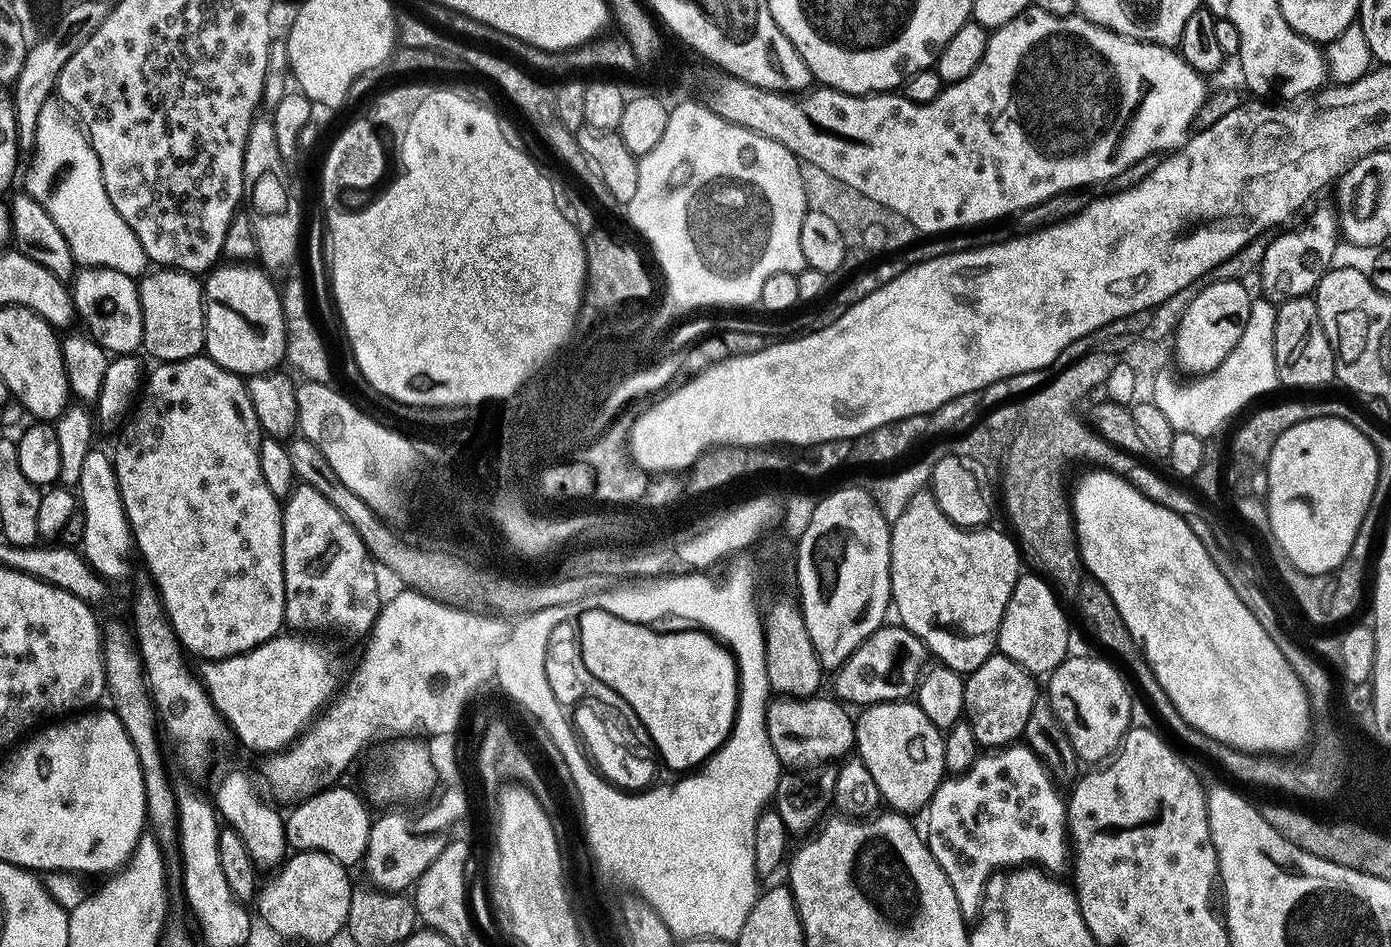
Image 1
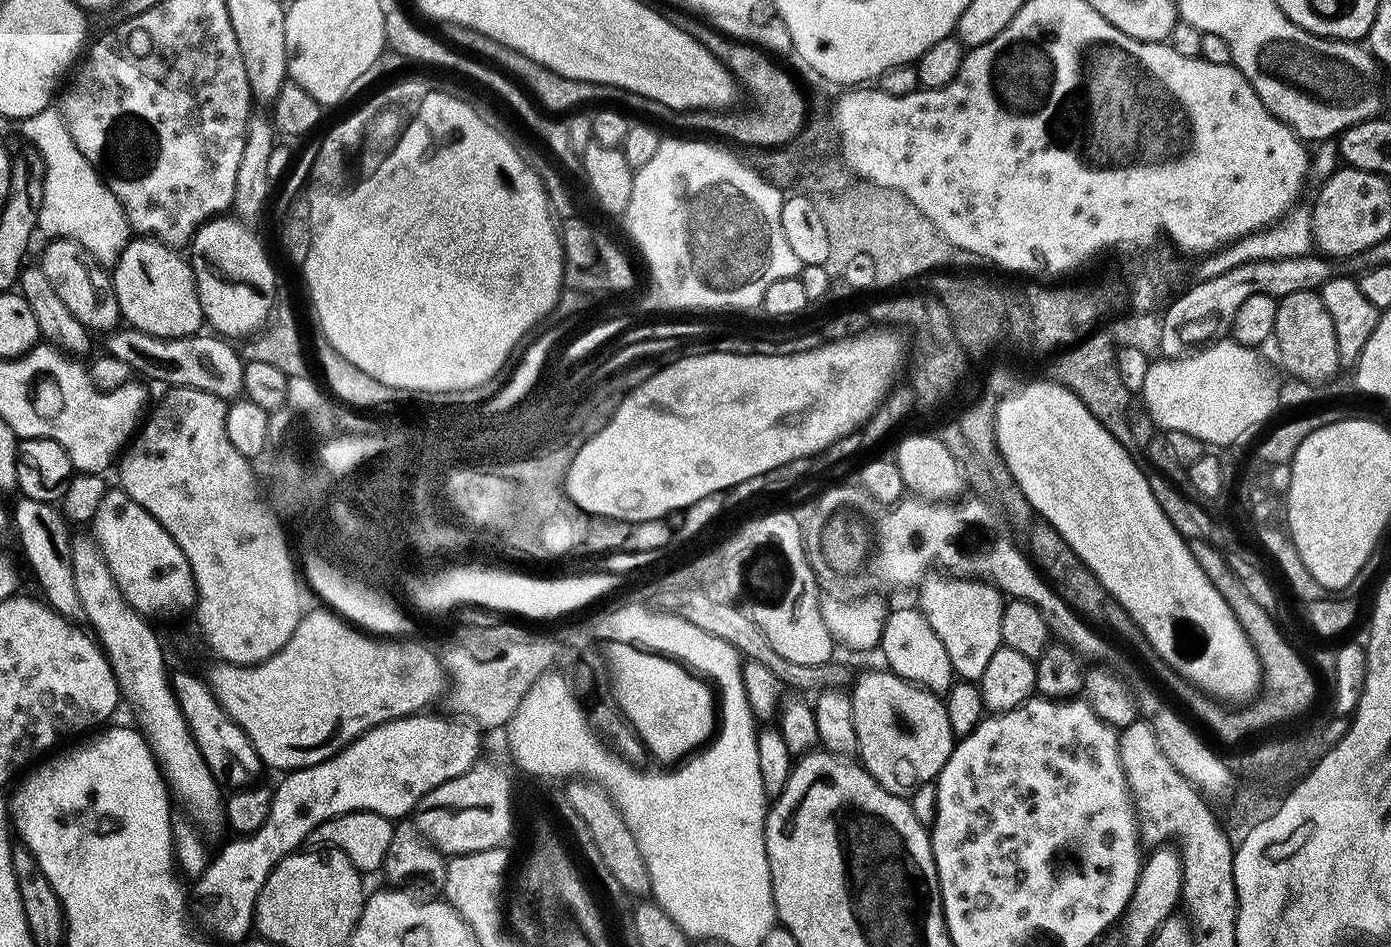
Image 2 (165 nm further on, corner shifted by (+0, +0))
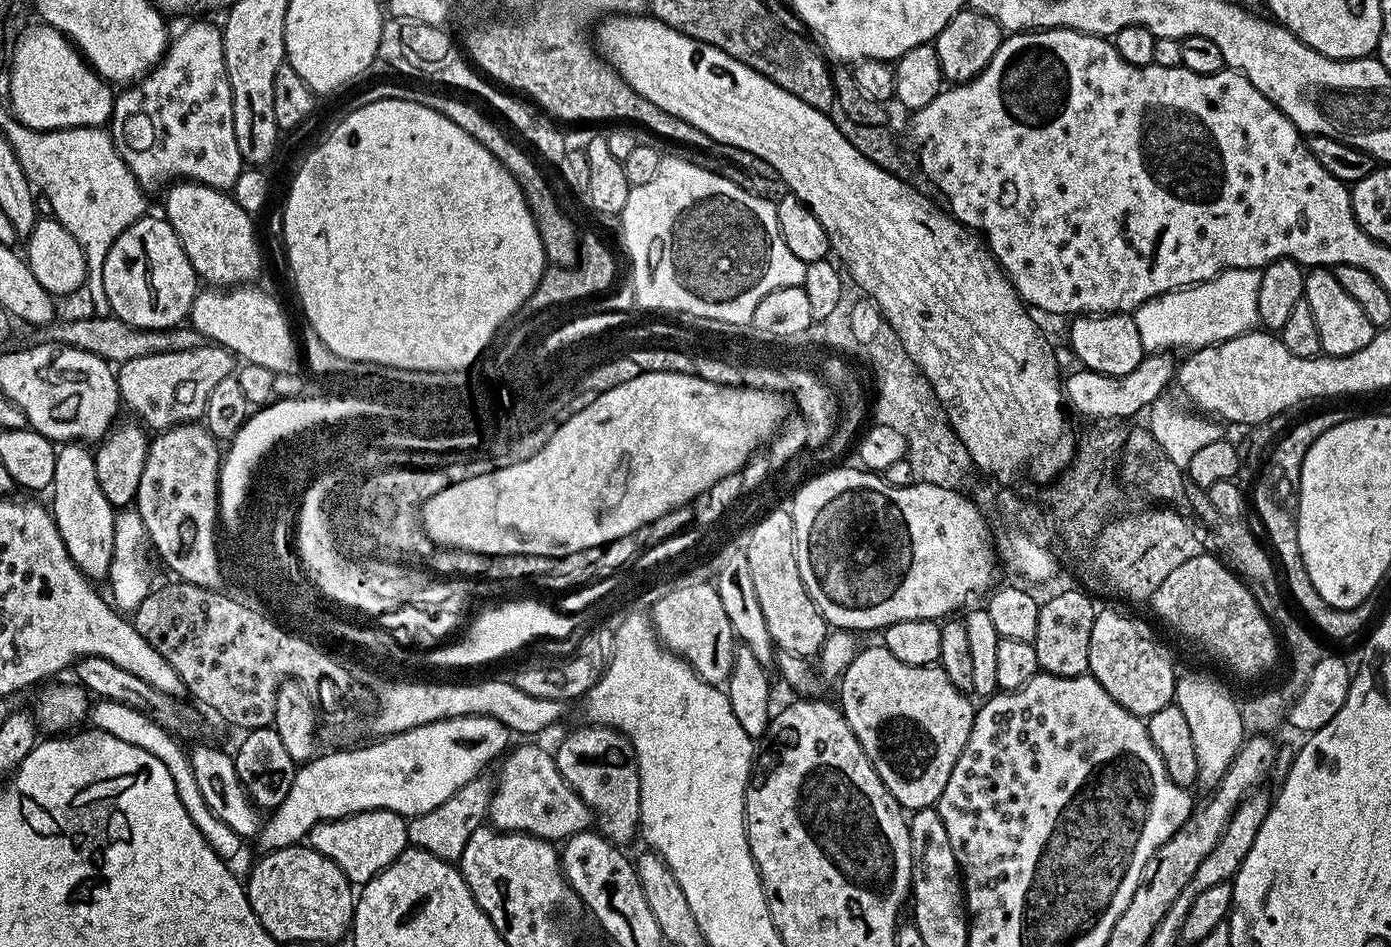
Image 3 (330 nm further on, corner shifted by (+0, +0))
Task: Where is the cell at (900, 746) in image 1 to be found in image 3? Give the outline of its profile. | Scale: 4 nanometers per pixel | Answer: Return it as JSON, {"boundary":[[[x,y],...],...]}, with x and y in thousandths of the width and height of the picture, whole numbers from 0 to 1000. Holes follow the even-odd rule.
{"boundary":[[[635,682],[619,683],[607,713],[603,715],[603,722],[602,747],[641,841],[651,855],[672,850],[676,843],[676,832],[673,830],[678,831],[682,826],[686,805],[689,796],[692,796],[700,767],[702,748],[696,740],[697,736],[680,716],[678,705],[669,701],[652,701],[643,695],[643,691]]]}

